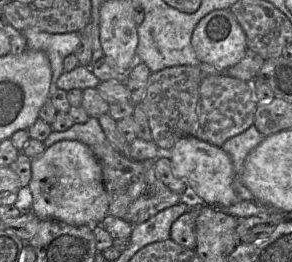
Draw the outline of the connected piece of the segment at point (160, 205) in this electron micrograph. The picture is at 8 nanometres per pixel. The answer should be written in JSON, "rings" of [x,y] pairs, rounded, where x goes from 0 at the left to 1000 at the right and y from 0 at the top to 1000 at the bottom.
{"rings":[[[531,611],[486,618],[497,660],[497,725],[483,748],[445,779],[425,844],[449,859],[500,847],[538,813],[616,775],[620,748],[538,679]]]}

